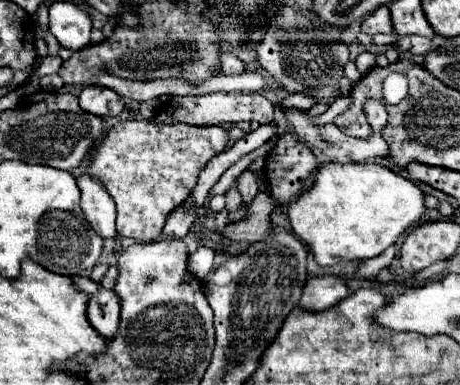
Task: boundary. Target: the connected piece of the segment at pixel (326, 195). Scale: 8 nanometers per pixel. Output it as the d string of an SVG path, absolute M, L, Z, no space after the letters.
M357 162L323 164L311 190L291 202L287 210L295 234L309 244L319 266L379 256L401 234L417 226L425 212L425 192L413 180L381 164Z

